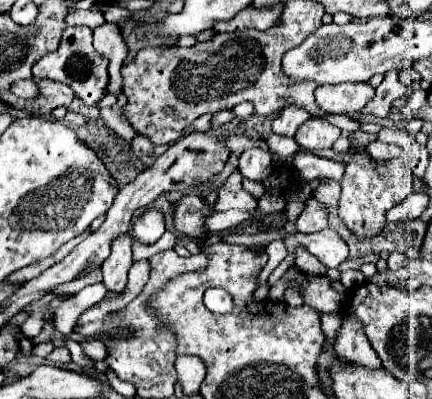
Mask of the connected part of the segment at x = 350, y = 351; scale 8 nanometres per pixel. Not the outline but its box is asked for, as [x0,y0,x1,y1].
[336,313,382,367]

